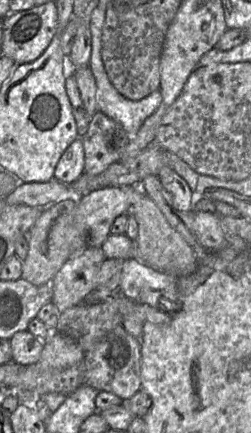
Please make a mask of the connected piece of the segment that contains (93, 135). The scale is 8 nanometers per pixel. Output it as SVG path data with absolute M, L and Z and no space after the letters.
M97 110L81 141L84 149L83 173L97 175L121 158L129 138L119 123Z

